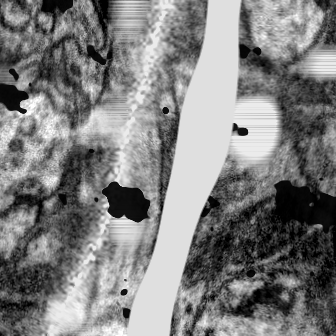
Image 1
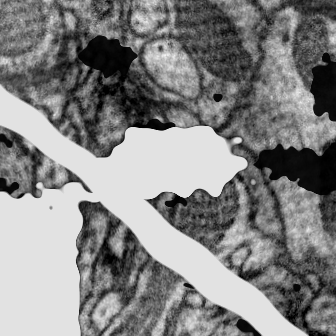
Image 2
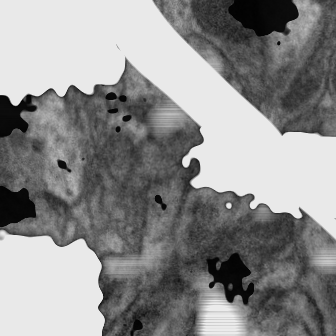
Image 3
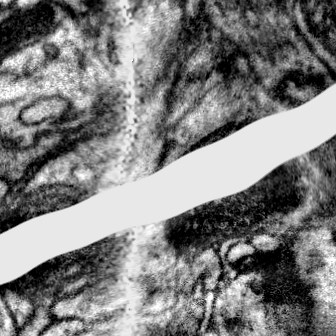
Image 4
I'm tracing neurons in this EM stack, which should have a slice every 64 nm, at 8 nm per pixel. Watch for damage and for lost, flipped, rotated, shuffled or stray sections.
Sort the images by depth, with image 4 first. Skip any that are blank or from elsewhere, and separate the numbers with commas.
4, 1, 3, 2

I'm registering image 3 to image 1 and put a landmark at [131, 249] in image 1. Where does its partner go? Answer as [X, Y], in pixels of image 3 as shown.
[158, 259]

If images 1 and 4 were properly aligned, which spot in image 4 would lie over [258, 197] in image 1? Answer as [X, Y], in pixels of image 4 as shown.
[219, 124]

